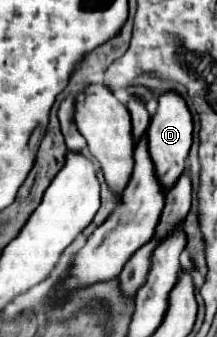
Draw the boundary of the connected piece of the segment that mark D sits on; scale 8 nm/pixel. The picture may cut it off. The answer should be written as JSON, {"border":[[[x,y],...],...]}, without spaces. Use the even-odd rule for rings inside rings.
{"border":[[[166,92],[160,96],[158,112],[150,122],[146,136],[148,136],[148,154],[154,162],[156,178],[160,178],[160,186],[164,190],[170,190],[186,170],[186,158],[192,146],[192,116],[188,112],[186,102],[176,92]]]}

